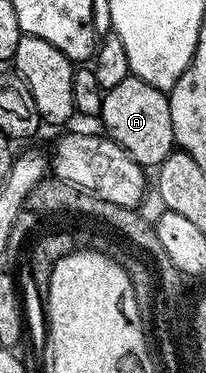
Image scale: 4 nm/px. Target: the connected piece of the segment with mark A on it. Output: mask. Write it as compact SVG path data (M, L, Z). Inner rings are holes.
M129 75L118 82L118 86L104 92L102 110L98 117L104 123L103 131L109 140L114 141L134 162L145 169L155 169L174 150L174 126L170 122L170 102L165 93L159 92L150 82L142 82L142 78Z

